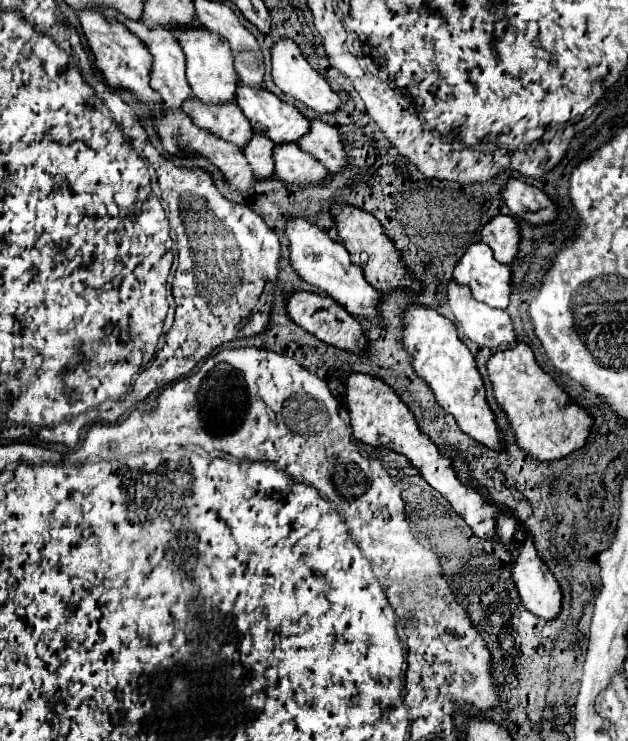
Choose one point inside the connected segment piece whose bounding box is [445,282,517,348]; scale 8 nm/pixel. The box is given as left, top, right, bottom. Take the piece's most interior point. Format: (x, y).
(491, 327)

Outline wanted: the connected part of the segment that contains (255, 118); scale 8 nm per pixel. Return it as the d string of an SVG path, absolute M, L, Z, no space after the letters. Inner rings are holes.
M239 84L237 86L237 98L235 98L235 102L243 110L243 114L249 118L251 128L255 132L261 132L261 134L269 136L273 142L297 142L299 136L303 136L305 132L309 132L309 120L299 112L299 108L295 104L285 102L283 98L275 96L265 86L253 88L253 86Z

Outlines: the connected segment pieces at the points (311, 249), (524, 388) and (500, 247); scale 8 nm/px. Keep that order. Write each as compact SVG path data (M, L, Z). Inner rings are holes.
M289 218L285 224L285 236L289 240L289 262L305 282L321 288L351 314L373 316L373 308L379 302L377 290L363 278L361 268L349 260L349 252L343 248L343 244L331 240L327 232L319 230L315 224L303 218Z
M521 342L513 348L497 350L487 360L487 372L491 384L495 386L495 400L509 418L517 446L527 456L549 462L563 458L585 444L593 418L583 408L573 404L555 380L539 368L527 344Z
M499 214L491 218L479 232L479 238L493 250L501 264L513 262L519 244L519 228L511 216Z

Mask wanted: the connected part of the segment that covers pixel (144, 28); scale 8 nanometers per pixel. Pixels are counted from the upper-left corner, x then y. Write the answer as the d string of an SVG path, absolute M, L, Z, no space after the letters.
M99 6L97 10L107 20L115 20L115 22L127 26L135 36L139 36L139 40L145 44L145 48L153 56L153 64L151 64L151 88L161 94L163 102L169 108L181 108L183 106L183 100L191 98L193 92L191 92L191 88L187 84L187 78L185 78L185 54L181 52L181 46L177 46L177 40L173 40L173 36L163 26L153 26L151 28L151 26L143 24L143 20L131 20L131 18L123 16L119 10L109 8L109 6Z

